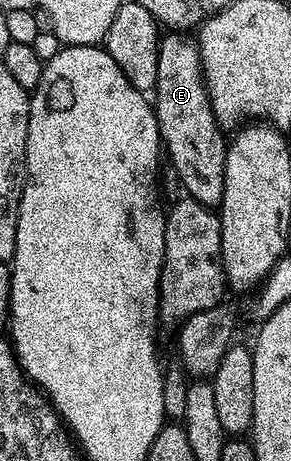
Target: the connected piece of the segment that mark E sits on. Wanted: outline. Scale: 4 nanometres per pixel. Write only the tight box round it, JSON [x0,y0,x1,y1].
[153,33,228,209]

